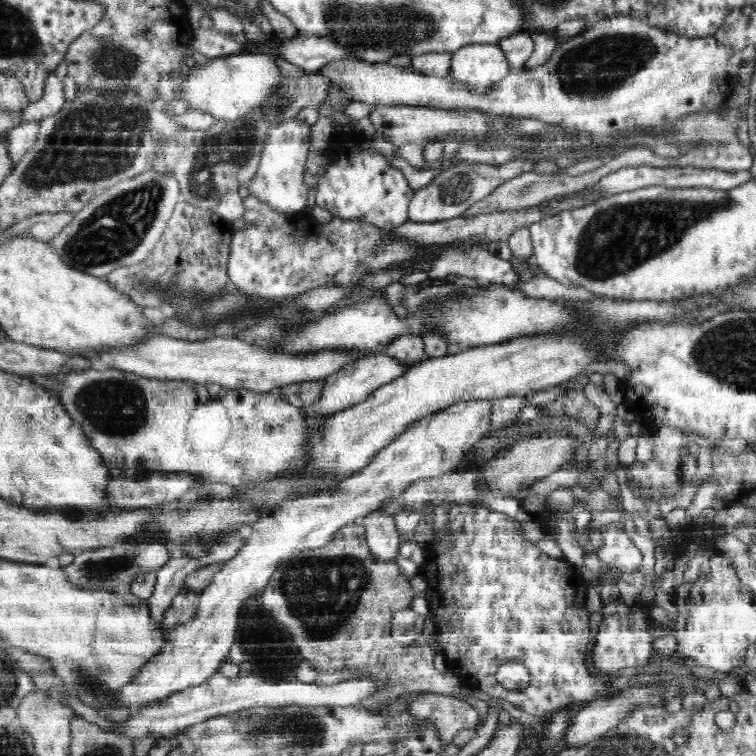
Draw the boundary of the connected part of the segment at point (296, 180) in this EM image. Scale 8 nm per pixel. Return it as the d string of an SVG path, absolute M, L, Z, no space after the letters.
M294 116L294 120L281 121L269 127L256 176L247 186L250 195L278 212L301 213L305 208L307 192L304 165L308 164L308 156L312 156L312 152L316 152L316 124L312 124L312 120Z

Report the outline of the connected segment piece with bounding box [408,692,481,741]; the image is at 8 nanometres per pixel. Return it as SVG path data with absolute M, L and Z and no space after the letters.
M426 693L411 699L408 713L430 718L439 728L440 739L452 741L458 730L477 728L481 721L474 706L454 696Z

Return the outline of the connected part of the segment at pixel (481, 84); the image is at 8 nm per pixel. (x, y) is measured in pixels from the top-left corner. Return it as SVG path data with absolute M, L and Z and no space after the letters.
M499 43L471 44L452 55L449 76L476 95L491 92L511 70Z

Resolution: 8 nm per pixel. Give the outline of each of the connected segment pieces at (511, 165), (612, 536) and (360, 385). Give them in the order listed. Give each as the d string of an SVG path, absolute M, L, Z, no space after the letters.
M512 159L500 166L486 165L484 163L458 164L442 170L425 187L414 192L411 198L408 214L412 222L436 222L460 217L472 204L484 200L492 194L500 183L514 178L526 171L531 171L534 164L522 159Z
M607 524L597 529L604 545L594 553L602 563L606 563L615 573L632 574L638 572L643 556L620 524Z
M384 353L362 358L358 360L358 362L348 363L338 370L338 372L323 378L320 398L316 402L310 403L302 413L305 416L314 416L314 414L333 414L341 411L363 401L380 385L388 384L388 381L402 376L408 368L412 368L412 366L400 363L399 360Z

